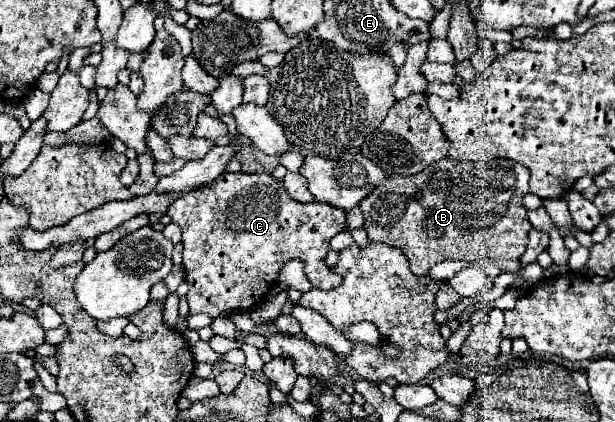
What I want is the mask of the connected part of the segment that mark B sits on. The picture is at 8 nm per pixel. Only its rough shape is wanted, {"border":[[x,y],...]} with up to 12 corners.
{"border":[[439,160],[359,208],[417,276],[443,260],[520,270],[529,172]]}

